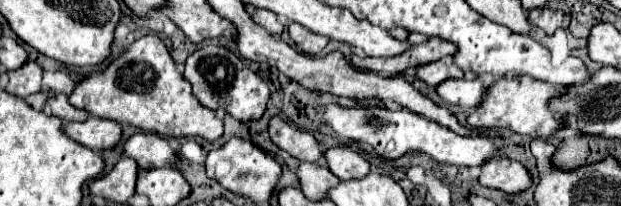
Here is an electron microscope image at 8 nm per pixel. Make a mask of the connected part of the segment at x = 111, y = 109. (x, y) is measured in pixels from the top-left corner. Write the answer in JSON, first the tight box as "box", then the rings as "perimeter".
{"box":[69,33,223,141],"perimeter":[[[149,33],[133,41],[103,71],[91,71],[69,95],[71,105],[103,119],[135,125],[163,137],[203,137],[215,141],[223,135],[223,121],[203,107],[191,93],[191,85],[179,73],[165,43]]]}

